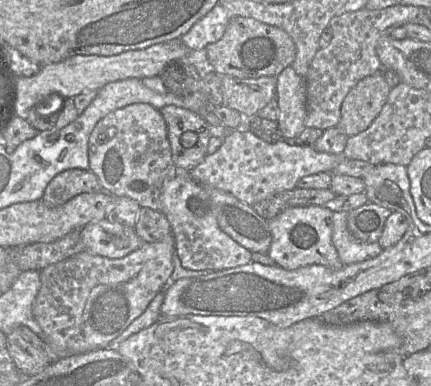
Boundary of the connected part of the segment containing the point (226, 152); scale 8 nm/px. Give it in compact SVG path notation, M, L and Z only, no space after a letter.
M237 129L228 131L221 147L214 154L207 155L190 172L190 175L201 186L229 193L252 207L254 204L280 192L296 188L298 181L305 176L320 172L332 172L344 159L346 158L343 156L343 153L334 155L317 151L313 146L289 145L286 140L266 142L250 130Z

